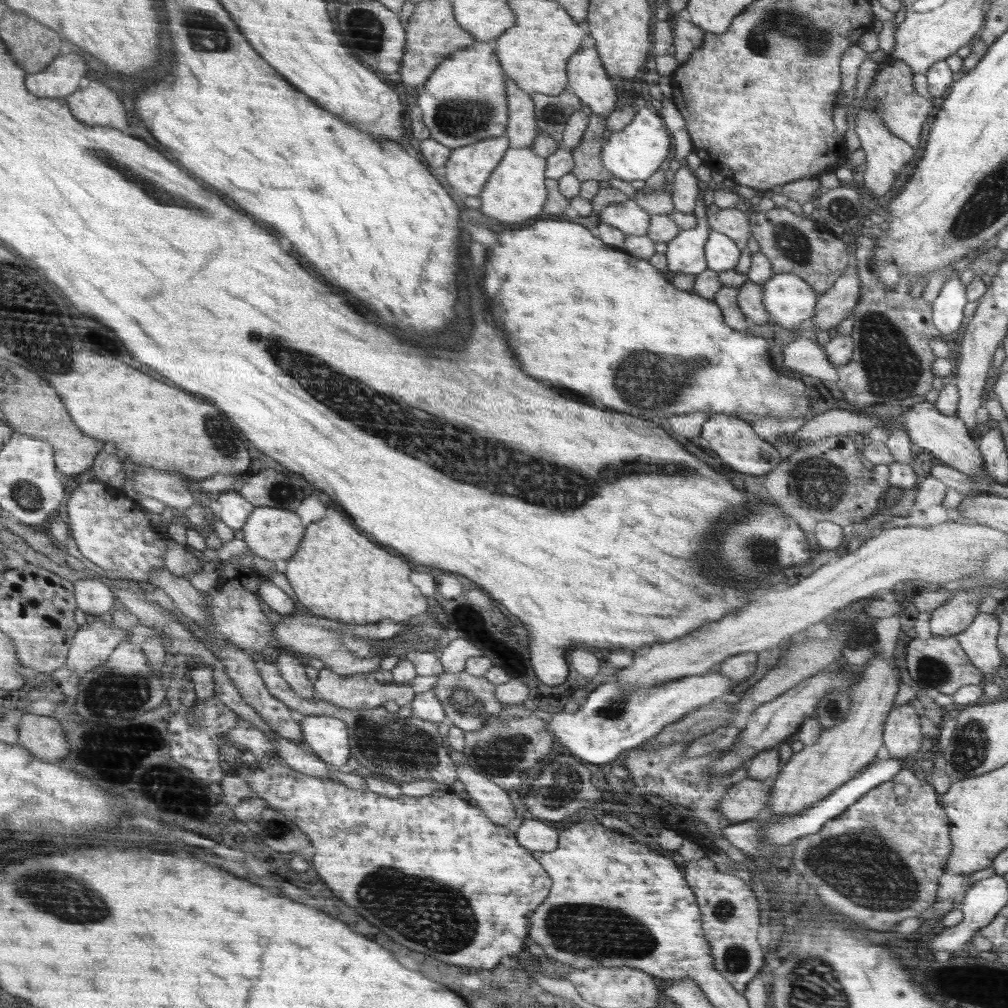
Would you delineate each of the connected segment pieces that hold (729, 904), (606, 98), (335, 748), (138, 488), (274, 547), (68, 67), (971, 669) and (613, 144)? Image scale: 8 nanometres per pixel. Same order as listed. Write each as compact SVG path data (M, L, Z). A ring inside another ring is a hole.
M707 856L691 860L686 866L686 878L700 906L703 929L710 942L714 966L741 994L746 984L756 976L756 972L764 964L762 950L756 940L760 928L758 900L741 878L718 871L714 861Z
M582 47L569 58L568 81L568 89L577 94L594 115L607 117L614 112L616 92L596 48Z
M304 716L301 731L305 742L324 762L342 766L351 755L349 728L339 718L329 716Z
M145 467L127 479L125 488L140 496L156 498L173 509L185 509L194 504L195 498L188 490L188 480L179 472Z
M255 507L241 529L244 532L243 540L252 553L277 563L285 563L290 557L293 557L300 548L302 537L305 536L304 523L301 521L301 517L294 511L281 507Z
M80 54L59 56L46 70L28 74L27 86L40 98L66 99L84 88L90 66Z
M932 635L928 640L917 637L907 649L907 666L910 678L922 689L936 688L940 694L954 694L958 688L969 684L982 684L982 671L974 666L965 649L958 643L956 636L944 637Z
M641 108L626 128L611 134L610 142L606 142L602 148L602 163L620 180L646 180L660 168L668 156L668 148L670 134L666 132L662 118L650 112L649 108Z

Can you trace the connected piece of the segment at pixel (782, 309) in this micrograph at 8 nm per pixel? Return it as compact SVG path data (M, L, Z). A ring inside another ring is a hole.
M775 273L762 288L766 312L773 323L788 330L814 316L821 296L805 279L792 273Z

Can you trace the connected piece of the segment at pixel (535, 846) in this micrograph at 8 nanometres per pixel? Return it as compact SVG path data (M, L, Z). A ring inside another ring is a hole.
M526 819L515 823L518 842L528 850L552 852L559 842L559 830L544 824L542 820Z

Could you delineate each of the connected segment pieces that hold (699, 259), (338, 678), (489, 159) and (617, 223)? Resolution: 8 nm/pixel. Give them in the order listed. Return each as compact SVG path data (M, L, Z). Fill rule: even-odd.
M699 191L694 214L696 224L689 229L681 230L672 240L667 242L667 272L670 275L697 275L706 270L705 244L709 240L707 222L707 204Z
M326 668L319 671L317 679L313 681L313 686L317 698L324 699L336 706L360 710L376 709L383 706L387 700L394 700L401 707L411 703L416 696L411 682L380 684L373 674L339 675Z
M505 136L452 149L445 163L446 182L462 196L478 197L508 149L509 140Z
M632 199L608 205L599 213L599 220L621 230L625 236L644 236L648 233L652 216Z

